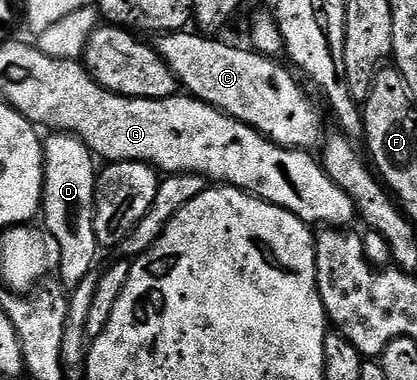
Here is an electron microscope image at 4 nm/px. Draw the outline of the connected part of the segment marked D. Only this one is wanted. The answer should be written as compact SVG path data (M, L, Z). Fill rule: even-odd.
M56 131L43 140L43 207L41 209L42 227L46 235L53 241L53 248L59 251L59 273L57 279L64 289L76 288L96 267L95 259L101 253L101 246L97 242L97 230L95 229L95 182L97 179L96 157L90 148L85 146L75 136Z

